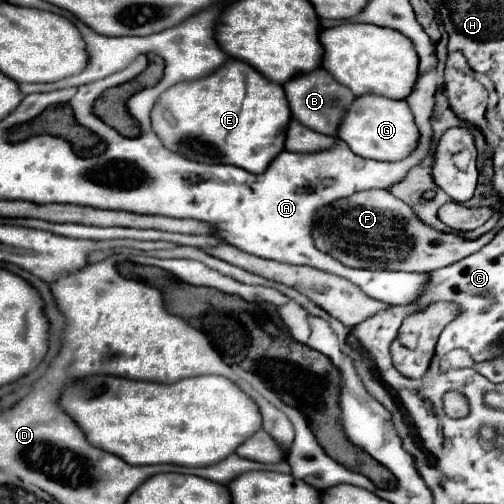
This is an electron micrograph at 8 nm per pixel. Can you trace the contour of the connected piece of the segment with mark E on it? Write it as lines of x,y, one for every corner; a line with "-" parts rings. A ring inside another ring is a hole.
231,58
217,72
201,80
181,82
165,90
151,112
151,120
153,120
153,130
157,132
161,142
169,150
183,154
189,160
197,160
205,164
233,164
233,166
241,166
251,174
261,174
275,160
275,156
285,148
285,136
287,136
291,112
285,100
283,86
267,80
253,66

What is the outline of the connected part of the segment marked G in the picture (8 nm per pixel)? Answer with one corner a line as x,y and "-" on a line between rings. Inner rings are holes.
359,96
349,112
343,116
339,138
345,140
345,144
363,158
373,156
389,156
389,158
373,158
373,160
385,160
385,162
397,162
409,156
413,148
417,148
419,140
419,128
413,120
413,112
409,110
405,100
391,100
385,96

